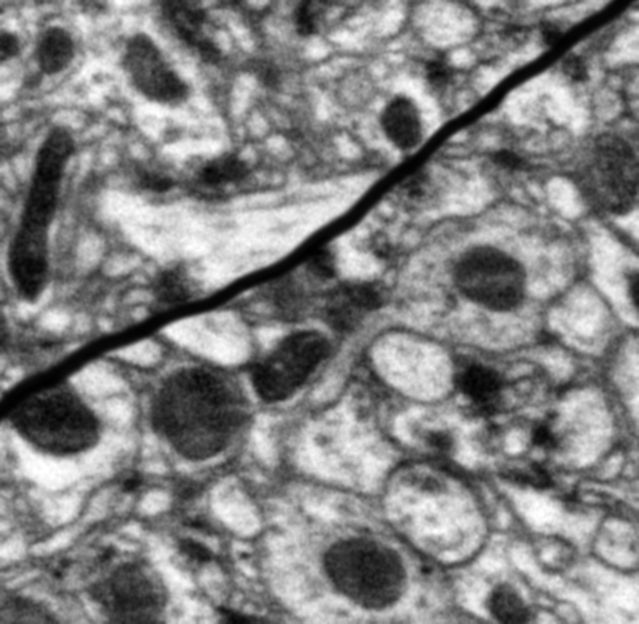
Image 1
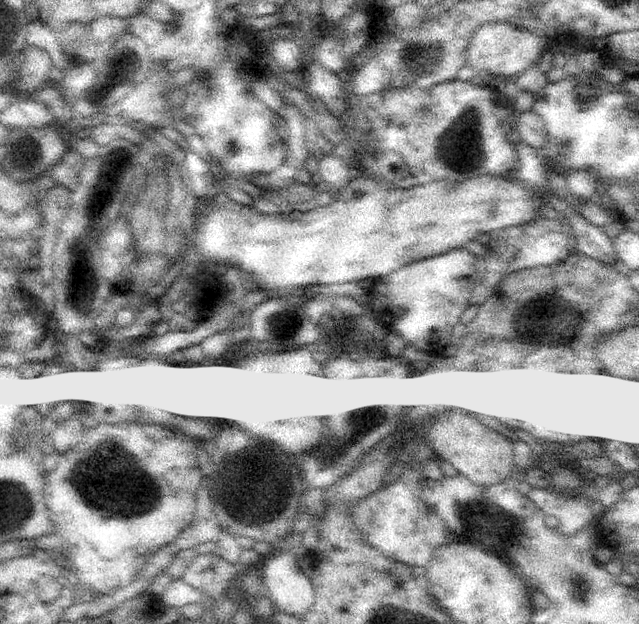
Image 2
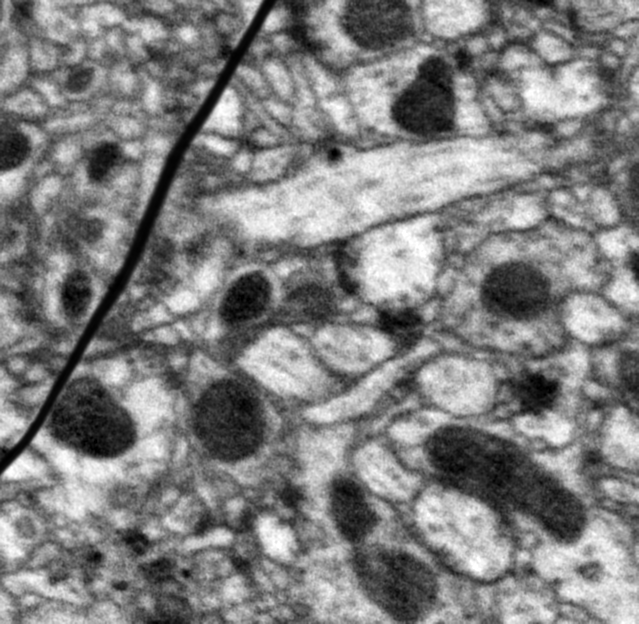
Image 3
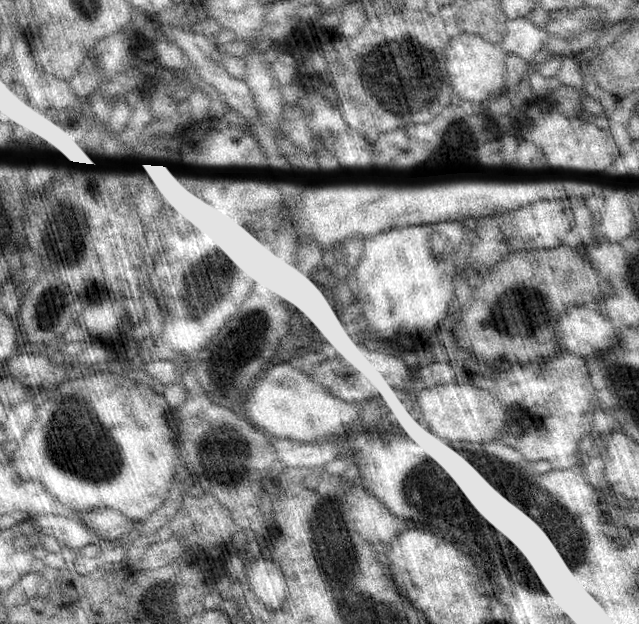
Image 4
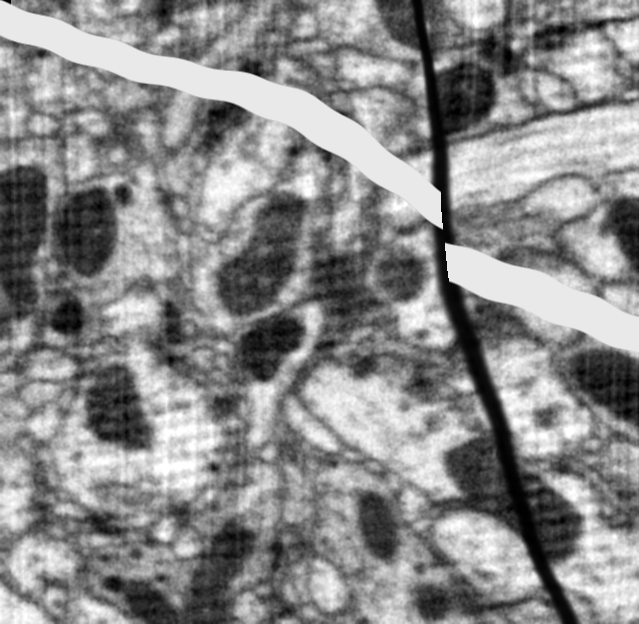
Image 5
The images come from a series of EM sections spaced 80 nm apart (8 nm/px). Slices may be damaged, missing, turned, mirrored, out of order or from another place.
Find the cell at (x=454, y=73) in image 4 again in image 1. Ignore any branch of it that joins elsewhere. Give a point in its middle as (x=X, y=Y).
(x=439, y=23)

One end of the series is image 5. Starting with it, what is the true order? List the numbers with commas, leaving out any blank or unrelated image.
5, 4, 3, 2, 1

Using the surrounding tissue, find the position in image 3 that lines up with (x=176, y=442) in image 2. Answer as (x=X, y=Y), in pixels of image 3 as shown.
(x=147, y=377)

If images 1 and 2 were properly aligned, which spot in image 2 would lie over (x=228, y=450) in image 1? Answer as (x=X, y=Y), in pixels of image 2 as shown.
(x=281, y=520)

